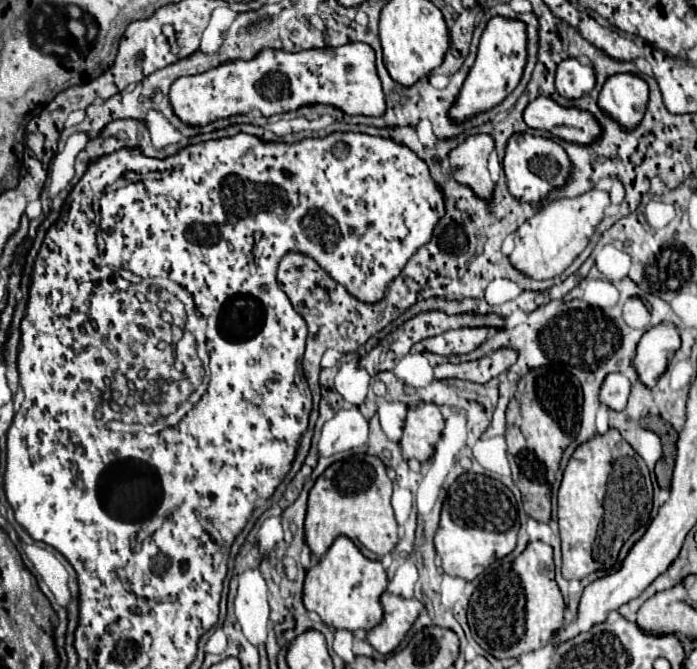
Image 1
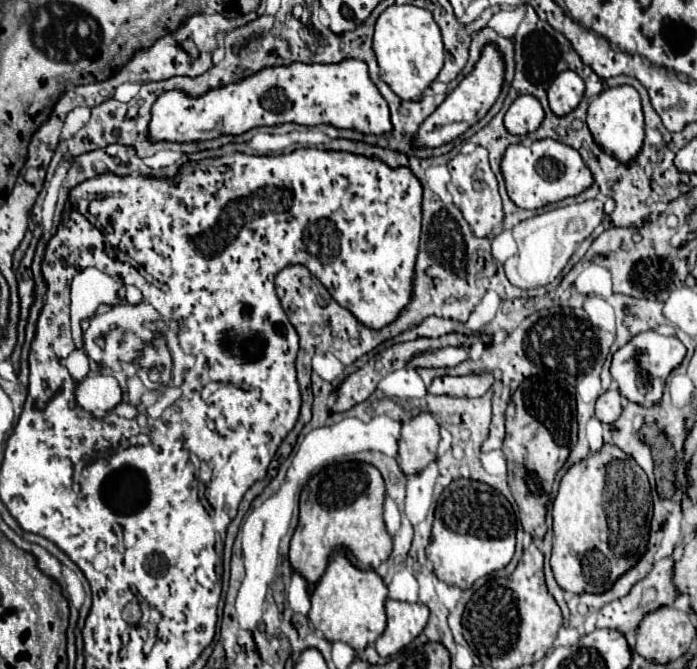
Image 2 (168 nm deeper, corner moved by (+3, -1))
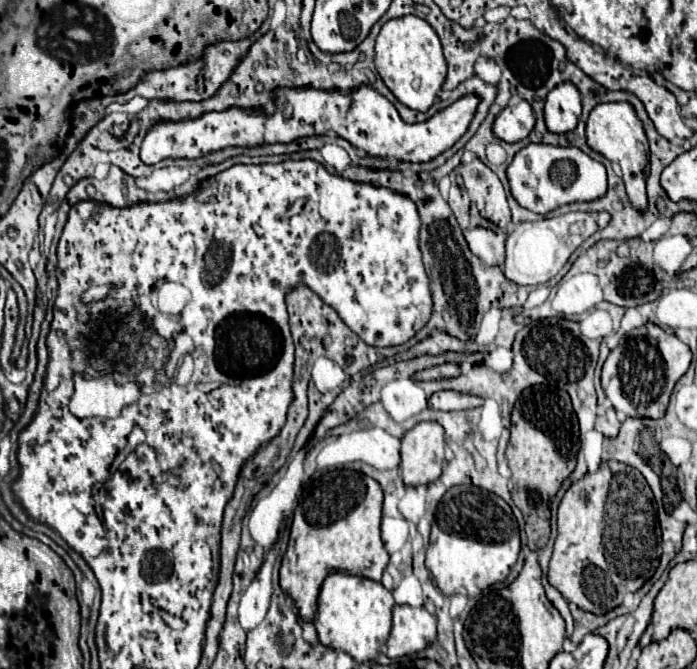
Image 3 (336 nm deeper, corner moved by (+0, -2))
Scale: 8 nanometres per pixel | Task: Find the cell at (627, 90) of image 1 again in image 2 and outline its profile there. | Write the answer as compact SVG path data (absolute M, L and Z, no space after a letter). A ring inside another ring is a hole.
M631 85L609 87L589 103L587 111L587 125L593 133L593 139L609 153L613 153L621 163L631 163L637 151L643 145L643 111L641 111L641 97Z

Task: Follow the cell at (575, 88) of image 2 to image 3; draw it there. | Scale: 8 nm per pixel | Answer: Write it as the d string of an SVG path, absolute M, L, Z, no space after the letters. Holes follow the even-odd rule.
M572 82L558 84L546 98L544 120L546 128L554 134L572 132L582 114L580 92Z

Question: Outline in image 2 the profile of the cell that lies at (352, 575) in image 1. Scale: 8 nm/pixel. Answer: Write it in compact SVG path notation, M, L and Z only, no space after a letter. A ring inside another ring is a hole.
M333 553L325 573L311 589L311 611L307 617L315 629L323 631L327 641L345 641L355 651L361 651L385 631L385 601L387 587L377 571L361 571L345 555Z

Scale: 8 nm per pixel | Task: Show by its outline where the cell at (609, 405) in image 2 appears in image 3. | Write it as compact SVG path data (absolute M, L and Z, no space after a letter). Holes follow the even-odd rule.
M610 408L604 416L600 416L600 418L596 420L596 430L598 430L598 432L602 432L606 438L616 438L616 436L618 436L620 420L616 418L614 408Z

